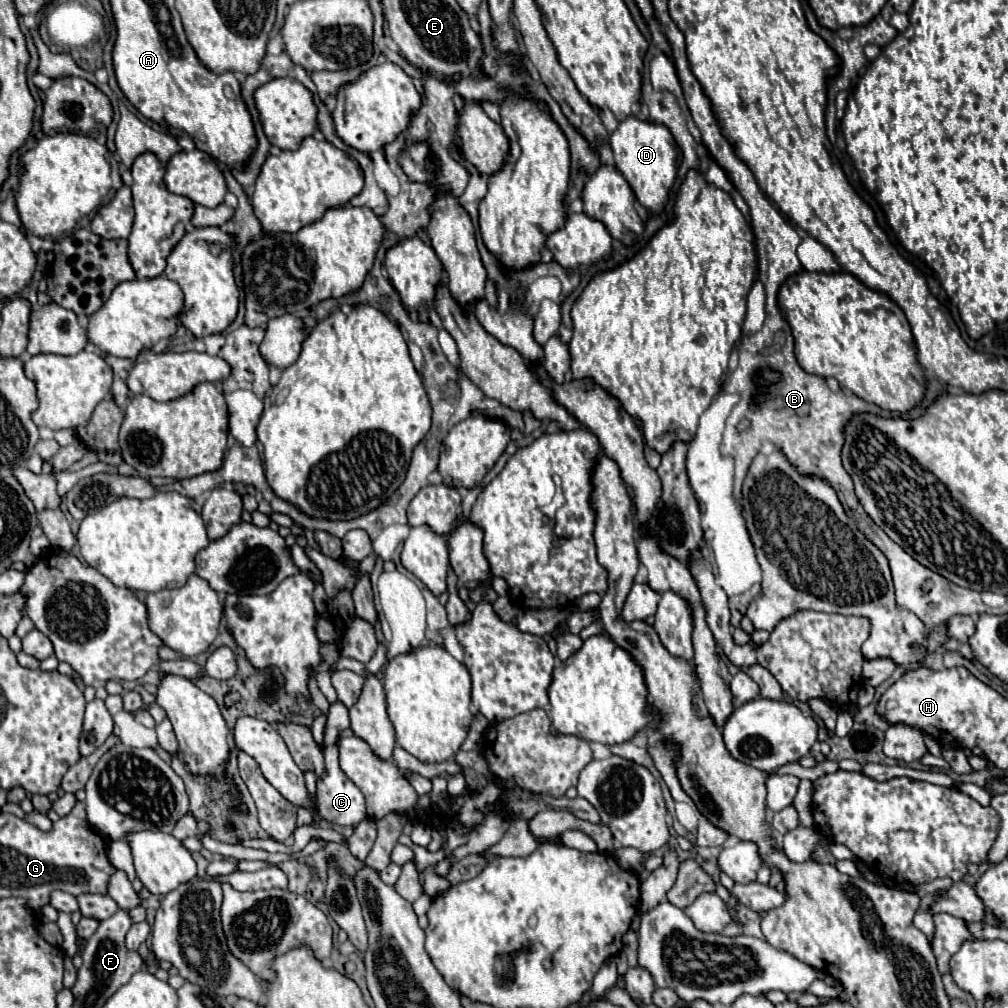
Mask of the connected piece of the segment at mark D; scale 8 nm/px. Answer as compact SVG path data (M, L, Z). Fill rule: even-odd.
M626 117L620 121L618 129L610 135L610 147L614 151L614 159L618 163L618 171L624 175L628 185L632 187L640 205L650 213L662 213L670 189L676 181L676 141L664 125L640 121L638 117Z

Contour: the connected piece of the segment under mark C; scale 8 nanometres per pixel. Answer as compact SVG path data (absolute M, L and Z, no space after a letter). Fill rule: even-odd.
M324 745L326 775L318 779L316 797L320 803L318 815L336 825L358 825L366 819L362 791L342 773L338 765L336 745Z

